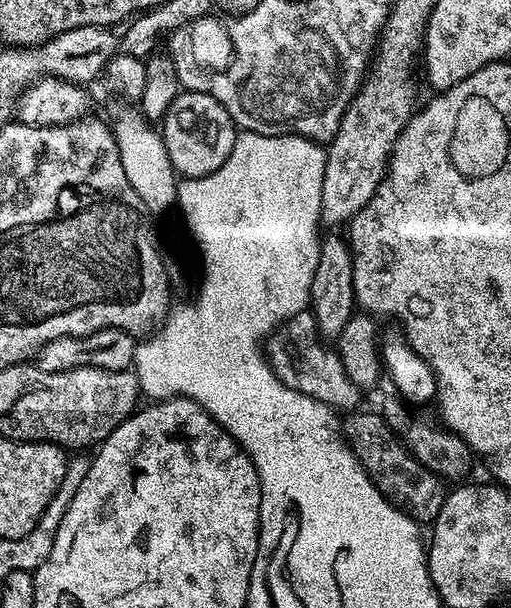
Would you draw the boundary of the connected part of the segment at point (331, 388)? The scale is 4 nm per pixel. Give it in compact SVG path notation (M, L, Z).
M310 309L301 311L286 323L285 331L275 332L266 339L265 353L271 364L271 370L289 388L317 400L324 407L336 406L339 410L351 412L359 402L360 387L345 376L345 368L341 364L338 353L327 354L324 339L319 337L319 329L315 323L315 316Z

